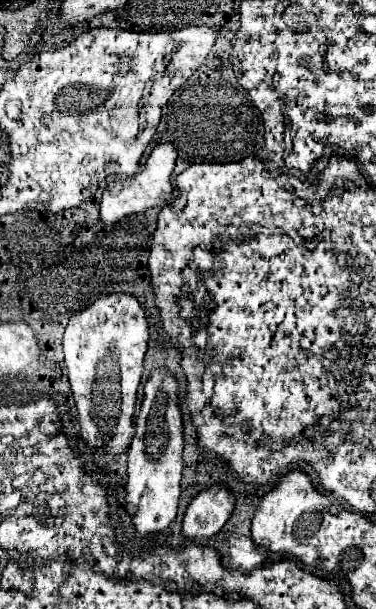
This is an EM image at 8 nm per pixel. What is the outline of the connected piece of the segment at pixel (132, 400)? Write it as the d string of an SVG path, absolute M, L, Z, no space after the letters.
M122 292L98 298L70 318L62 346L82 442L108 456L122 456L134 438L136 392L148 346L148 322L140 302Z

